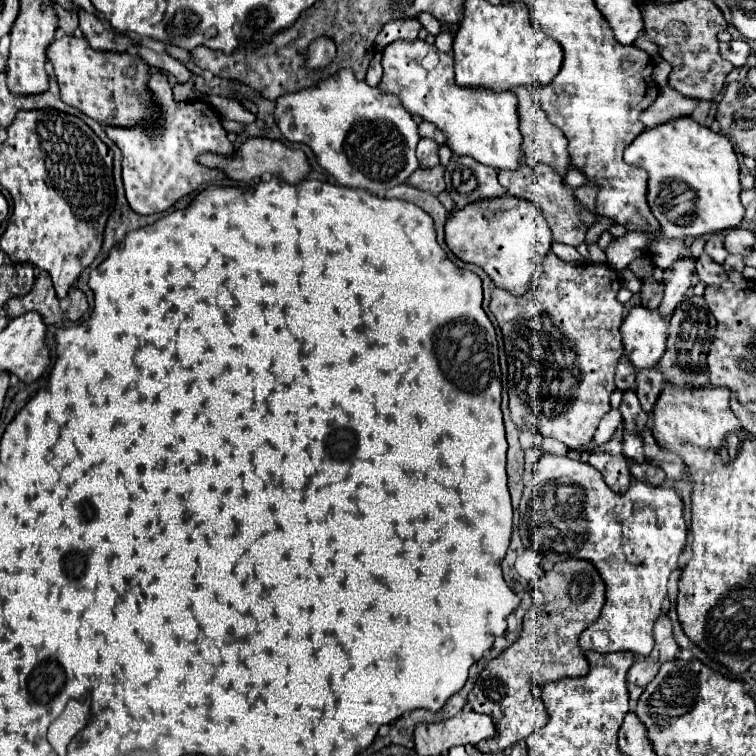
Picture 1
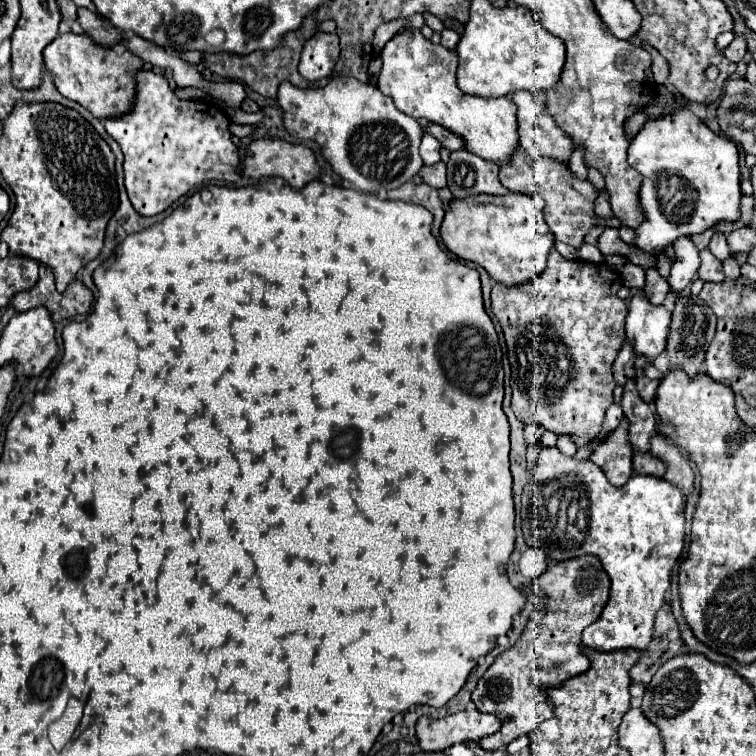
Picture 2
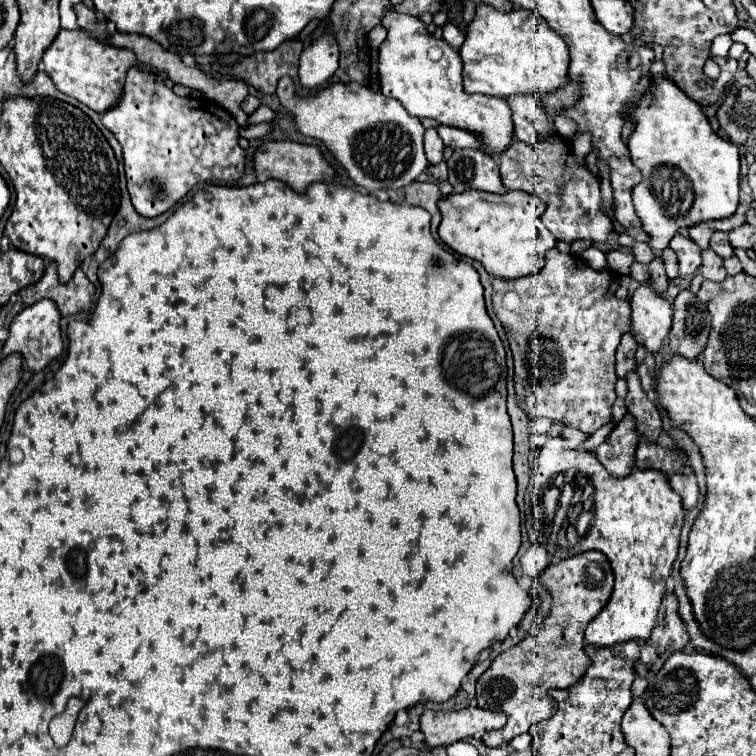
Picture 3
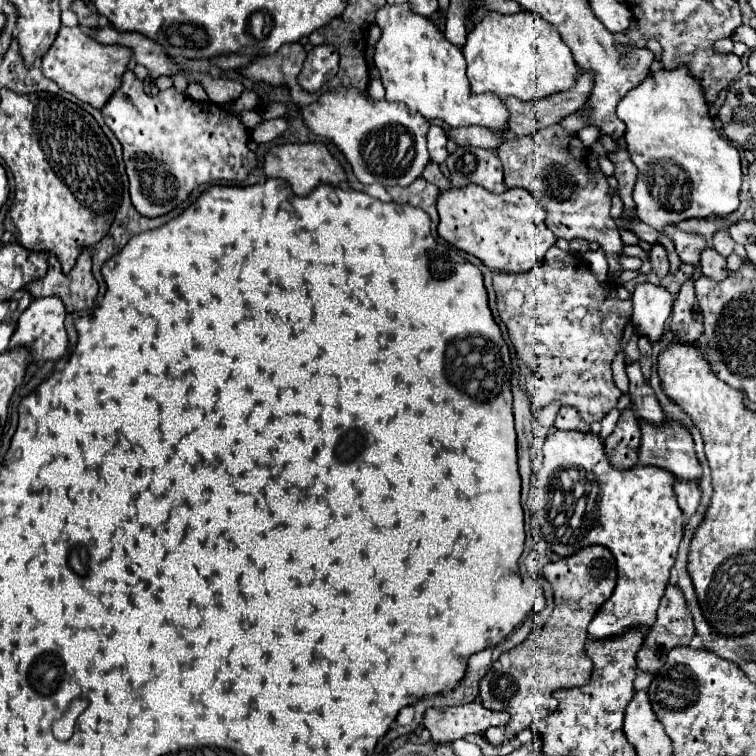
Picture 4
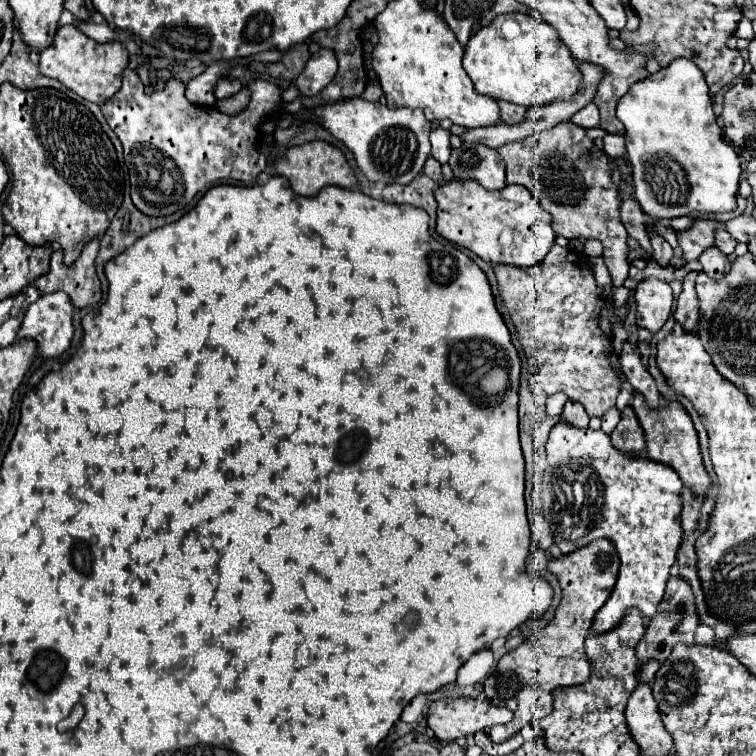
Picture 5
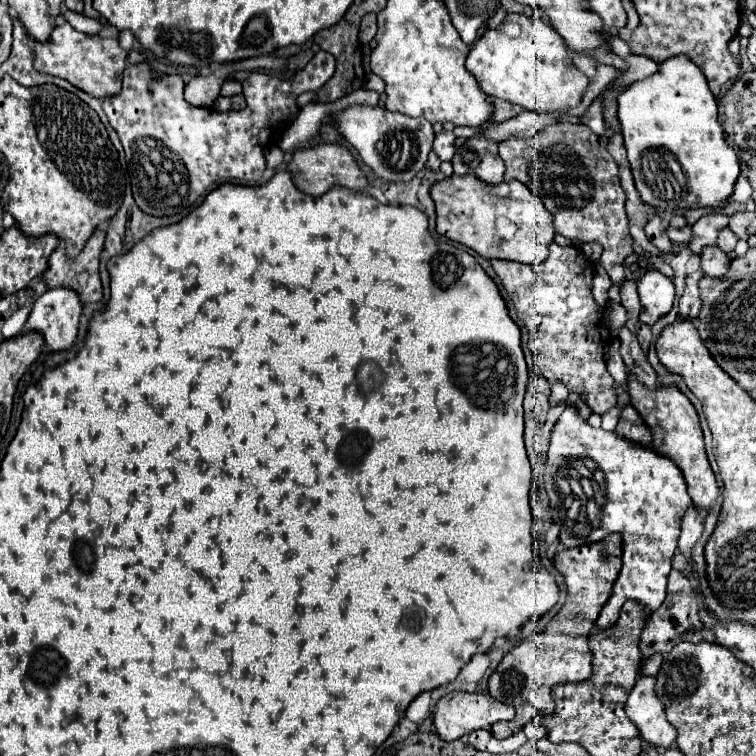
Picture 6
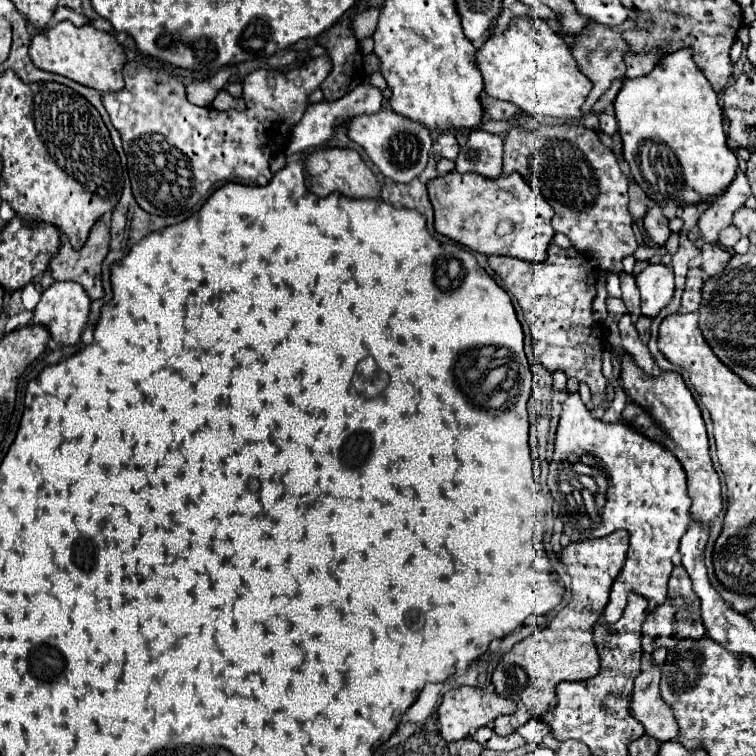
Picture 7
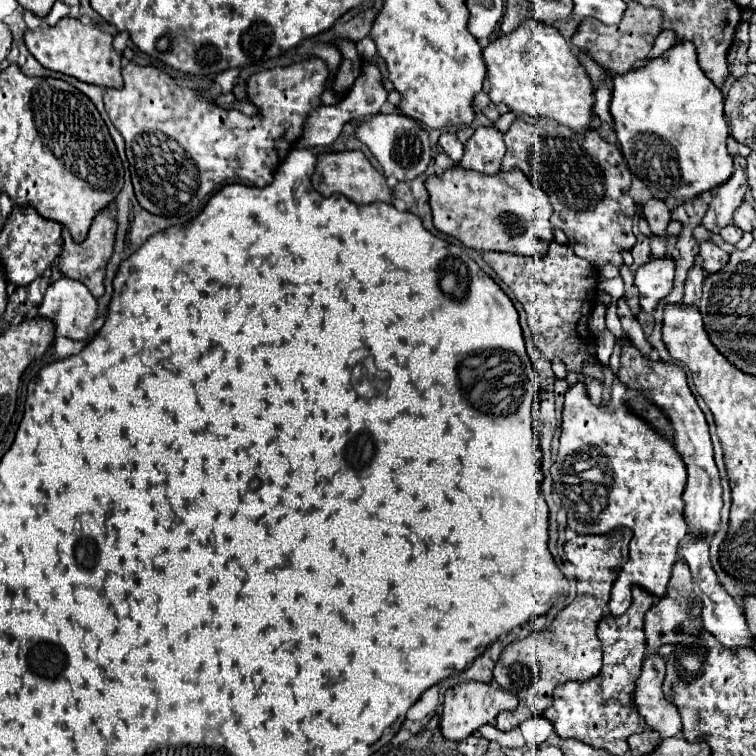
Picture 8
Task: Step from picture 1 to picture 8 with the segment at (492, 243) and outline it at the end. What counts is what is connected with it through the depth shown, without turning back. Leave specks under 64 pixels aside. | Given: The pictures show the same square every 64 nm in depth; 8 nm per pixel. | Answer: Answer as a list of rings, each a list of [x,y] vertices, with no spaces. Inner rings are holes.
[[[458,164],[426,178],[436,230],[458,238],[474,250],[500,250],[542,258],[554,240],[548,196],[524,176],[520,168],[498,174],[480,174]]]

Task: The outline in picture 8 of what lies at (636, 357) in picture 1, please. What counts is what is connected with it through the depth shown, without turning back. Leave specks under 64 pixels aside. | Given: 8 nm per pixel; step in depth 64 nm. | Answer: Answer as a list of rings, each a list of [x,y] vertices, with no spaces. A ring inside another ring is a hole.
[[[652,256],[650,262],[642,264],[636,270],[636,286],[640,290],[640,306],[644,312],[652,312],[658,300],[662,300],[670,292],[674,268],[676,262],[672,262],[668,256],[662,258]]]

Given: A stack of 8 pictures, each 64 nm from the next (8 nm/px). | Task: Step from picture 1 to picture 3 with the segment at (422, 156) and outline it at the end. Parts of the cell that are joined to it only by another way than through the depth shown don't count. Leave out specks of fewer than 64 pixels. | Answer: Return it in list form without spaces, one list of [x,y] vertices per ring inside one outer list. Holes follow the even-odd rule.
[[[428,128],[426,130],[426,136],[424,136],[424,150],[426,150],[426,156],[428,156],[428,162],[430,164],[438,164],[444,160],[444,142],[440,140],[440,136],[436,134],[436,128]]]

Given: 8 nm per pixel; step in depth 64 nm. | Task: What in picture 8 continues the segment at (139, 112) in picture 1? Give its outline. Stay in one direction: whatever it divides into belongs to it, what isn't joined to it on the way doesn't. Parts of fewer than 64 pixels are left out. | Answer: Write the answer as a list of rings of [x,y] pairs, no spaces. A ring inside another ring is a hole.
[[[66,16],[56,26],[40,26],[36,30],[26,30],[24,42],[32,52],[32,56],[48,70],[68,74],[102,88],[122,86],[122,76],[120,76],[122,54],[112,48],[112,36],[104,34],[90,22]]]

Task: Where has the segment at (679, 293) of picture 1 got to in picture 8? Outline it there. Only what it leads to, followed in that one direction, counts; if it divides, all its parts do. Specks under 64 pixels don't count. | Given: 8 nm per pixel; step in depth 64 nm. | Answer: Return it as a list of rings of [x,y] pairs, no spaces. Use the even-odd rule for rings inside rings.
[[[734,170],[734,174],[720,186],[716,186],[712,194],[710,208],[702,220],[702,226],[706,226],[712,232],[720,232],[724,226],[732,222],[734,210],[744,202],[744,192],[748,190],[748,180],[744,170]]]

